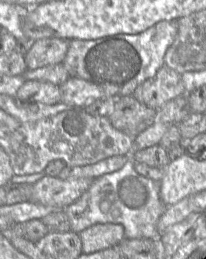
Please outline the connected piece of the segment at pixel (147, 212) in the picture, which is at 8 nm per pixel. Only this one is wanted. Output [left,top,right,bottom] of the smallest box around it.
[63,153,167,238]

